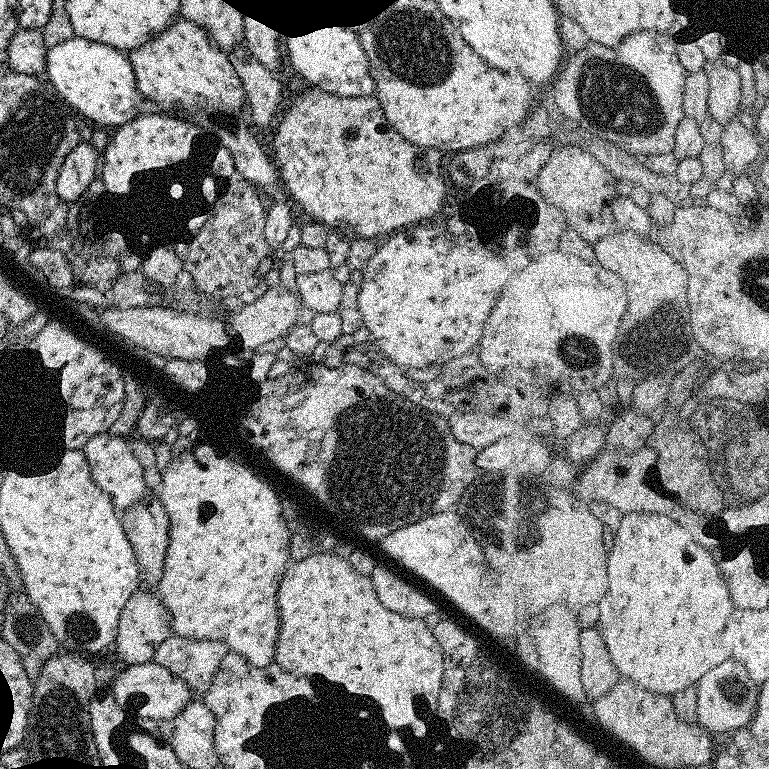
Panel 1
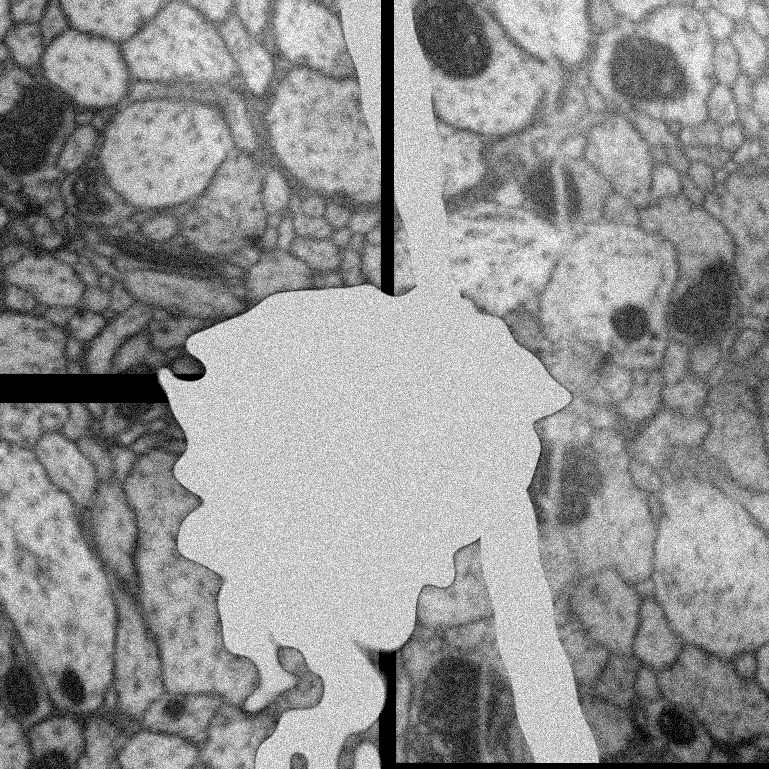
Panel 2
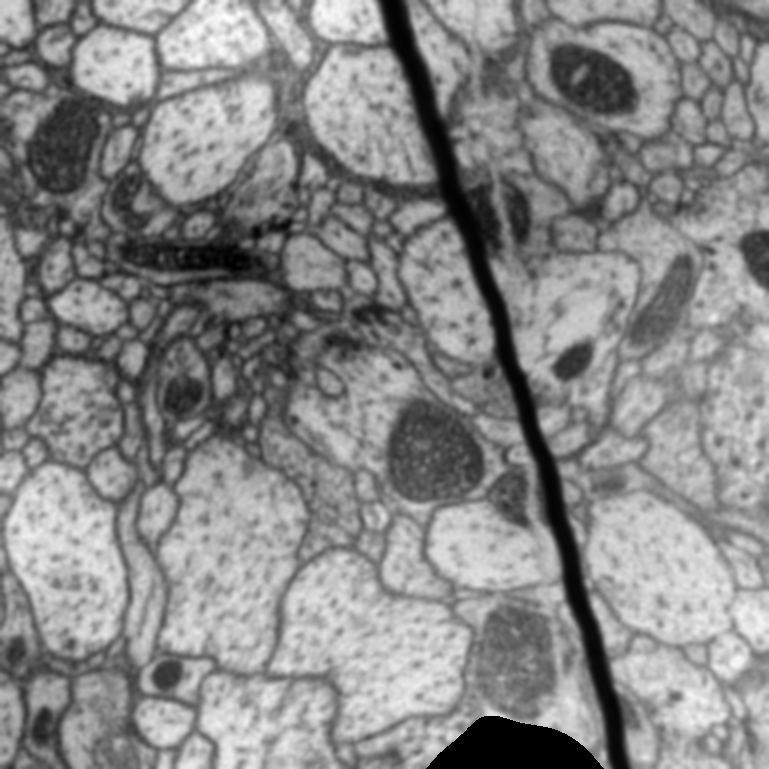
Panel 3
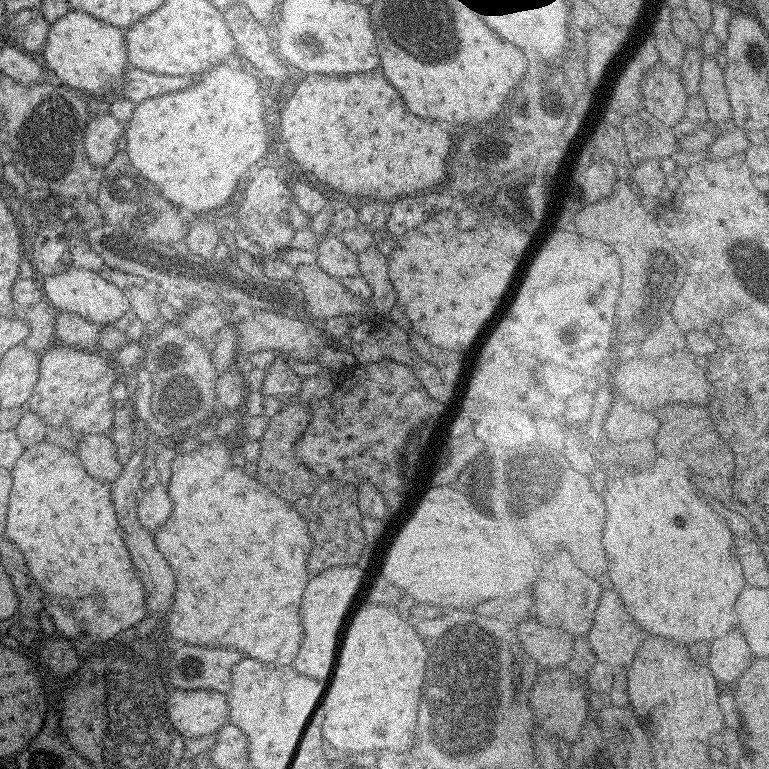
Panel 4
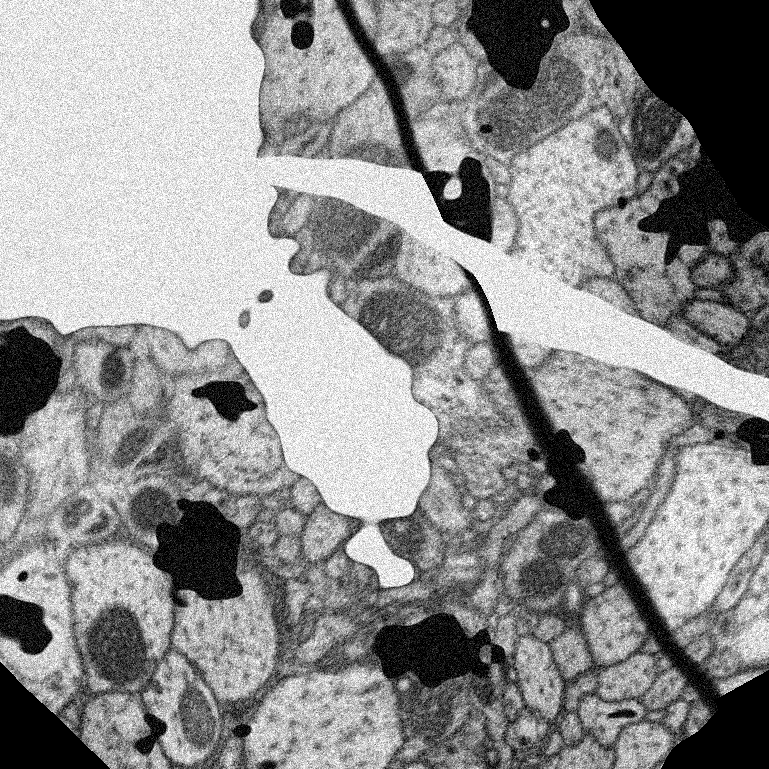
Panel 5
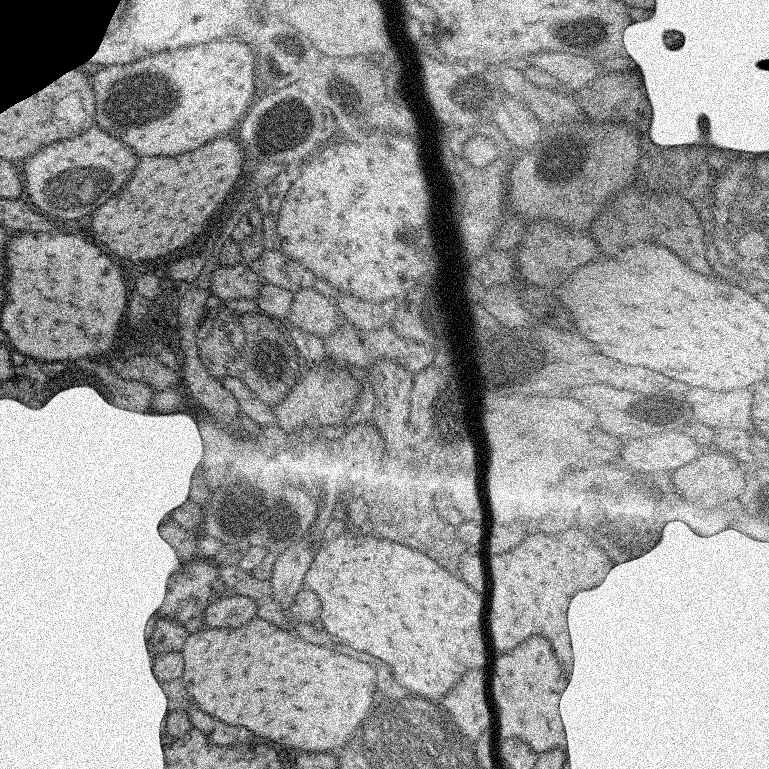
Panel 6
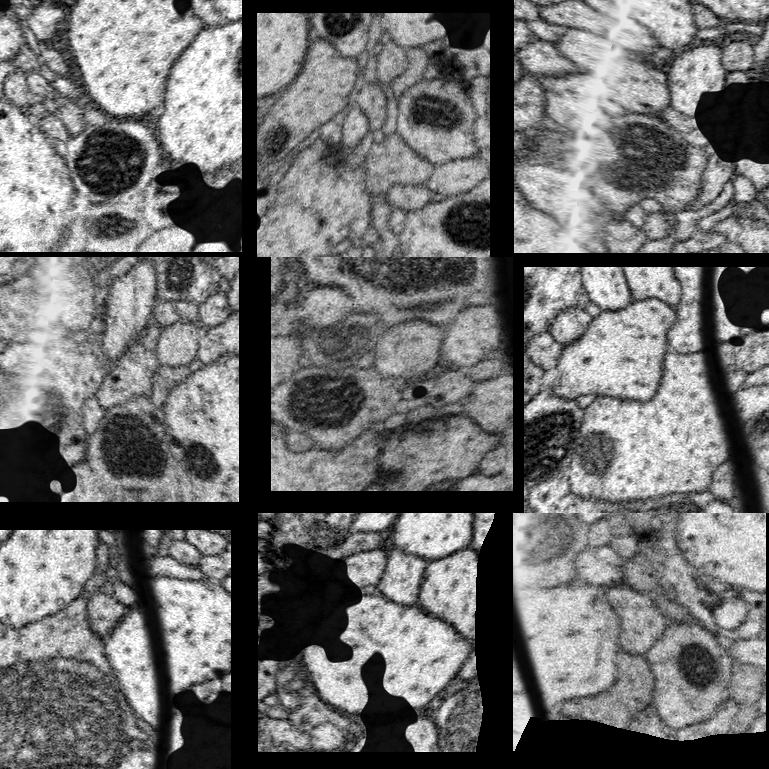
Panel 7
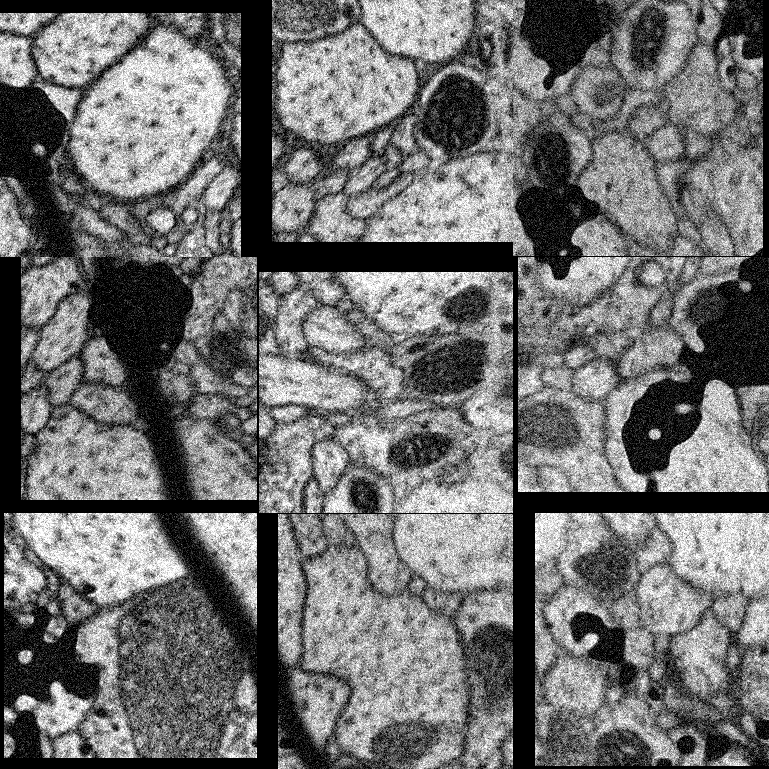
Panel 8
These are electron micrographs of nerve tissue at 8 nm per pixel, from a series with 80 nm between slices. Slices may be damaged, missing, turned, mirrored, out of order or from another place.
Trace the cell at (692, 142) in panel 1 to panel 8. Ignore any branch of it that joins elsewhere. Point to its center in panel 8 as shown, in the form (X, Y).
(653, 37)

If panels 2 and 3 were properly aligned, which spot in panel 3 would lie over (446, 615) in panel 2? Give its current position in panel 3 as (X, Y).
(499, 586)

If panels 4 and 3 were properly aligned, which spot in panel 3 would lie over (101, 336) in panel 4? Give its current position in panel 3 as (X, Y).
(104, 343)

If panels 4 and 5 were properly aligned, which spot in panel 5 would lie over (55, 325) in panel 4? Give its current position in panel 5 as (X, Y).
(578, 681)

